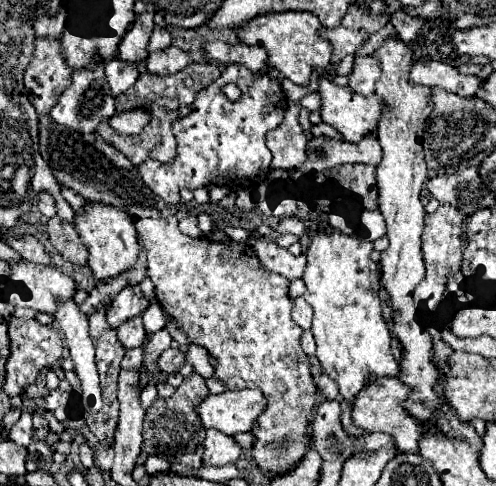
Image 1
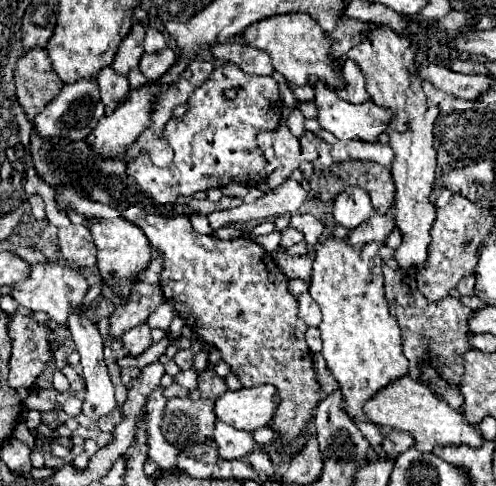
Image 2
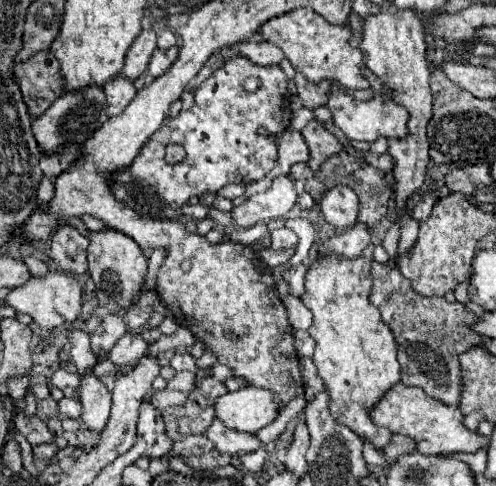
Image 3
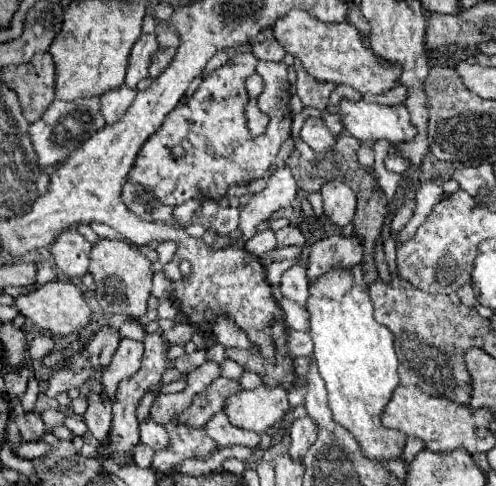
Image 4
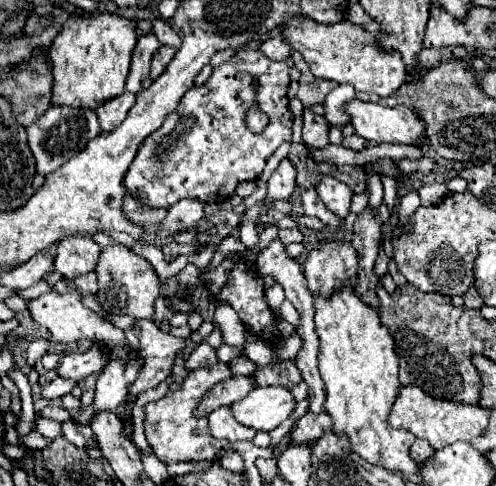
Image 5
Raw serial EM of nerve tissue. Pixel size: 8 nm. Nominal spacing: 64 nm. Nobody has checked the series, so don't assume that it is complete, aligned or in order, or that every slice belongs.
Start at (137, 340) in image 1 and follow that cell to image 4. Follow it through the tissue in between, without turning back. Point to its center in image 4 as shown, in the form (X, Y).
(128, 360)

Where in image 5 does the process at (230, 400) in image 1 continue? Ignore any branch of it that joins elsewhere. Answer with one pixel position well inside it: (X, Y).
(265, 409)

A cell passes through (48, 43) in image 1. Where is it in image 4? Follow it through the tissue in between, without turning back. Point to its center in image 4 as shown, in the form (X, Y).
(35, 82)

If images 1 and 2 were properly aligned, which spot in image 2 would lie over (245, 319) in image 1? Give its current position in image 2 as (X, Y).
(253, 316)

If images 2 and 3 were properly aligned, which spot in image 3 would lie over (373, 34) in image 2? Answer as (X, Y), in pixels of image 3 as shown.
(381, 31)

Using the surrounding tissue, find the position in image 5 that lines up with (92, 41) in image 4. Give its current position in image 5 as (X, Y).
(92, 41)

